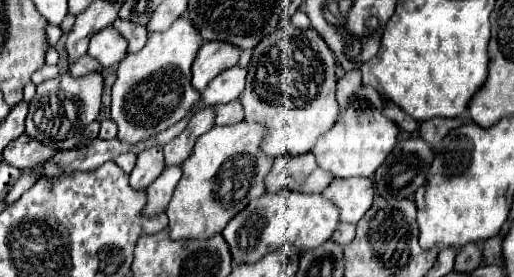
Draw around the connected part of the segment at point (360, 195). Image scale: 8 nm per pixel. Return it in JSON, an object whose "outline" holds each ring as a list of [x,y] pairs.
{"outline":[[[368,177],[334,179],[322,195],[340,207],[340,221],[358,223],[374,203],[374,183]]]}

